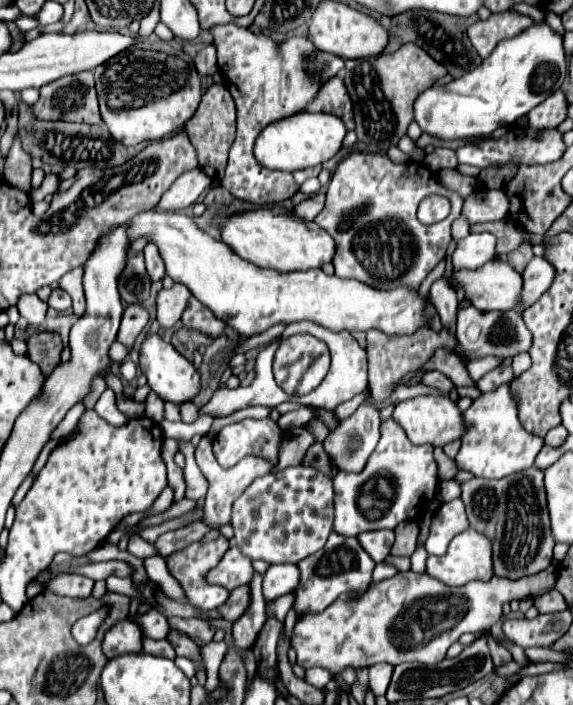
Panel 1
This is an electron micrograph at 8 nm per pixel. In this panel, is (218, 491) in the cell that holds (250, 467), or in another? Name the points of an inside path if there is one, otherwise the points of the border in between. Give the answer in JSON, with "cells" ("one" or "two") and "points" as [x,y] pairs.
{"cells":"one","points":[[232,478]]}

